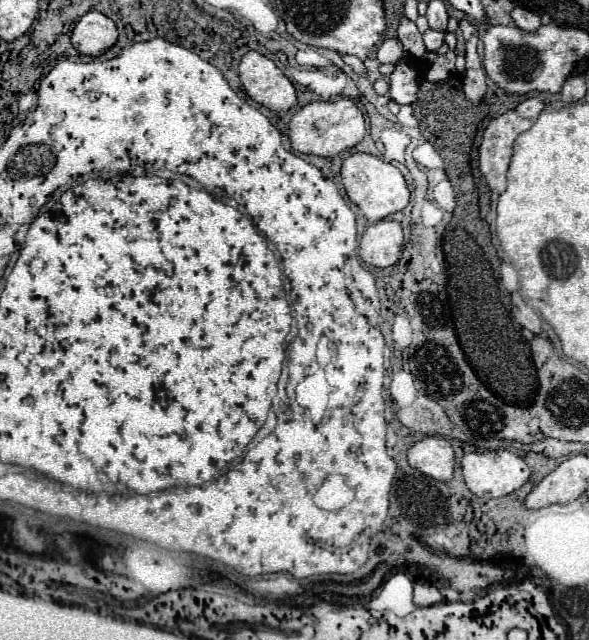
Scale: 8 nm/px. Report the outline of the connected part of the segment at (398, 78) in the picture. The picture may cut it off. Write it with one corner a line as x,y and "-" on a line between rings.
400,60
390,74
390,98
396,104
412,104
418,92
418,72
408,60

